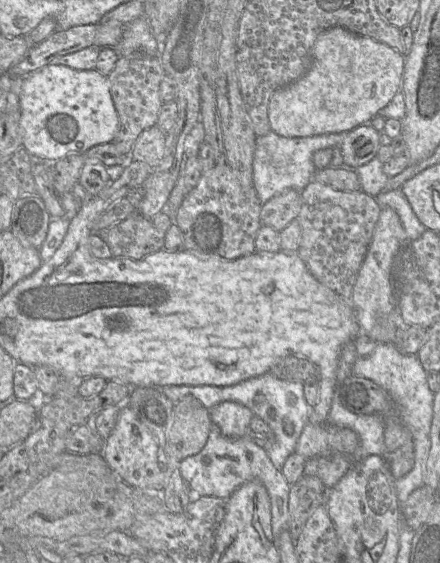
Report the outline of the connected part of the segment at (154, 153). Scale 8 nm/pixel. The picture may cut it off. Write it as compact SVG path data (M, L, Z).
M157 125L144 130L135 141L128 160L144 162L151 168L158 166L164 157L165 138Z

